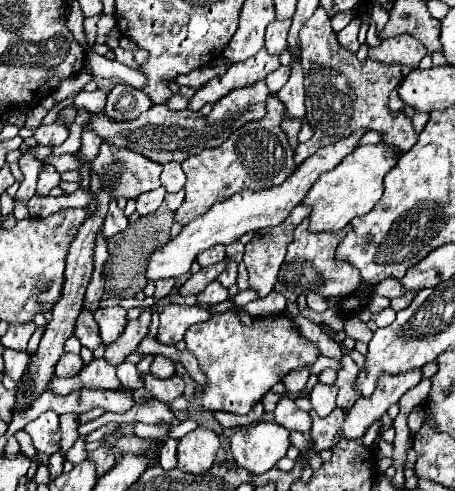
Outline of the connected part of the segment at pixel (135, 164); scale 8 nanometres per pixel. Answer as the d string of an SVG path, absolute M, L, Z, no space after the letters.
M103 141L99 149L101 149L99 155L91 161L91 169L101 177L101 189L109 189L113 199L119 199L119 197L136 199L149 189L157 189L161 186L160 175L163 167L157 165L155 161L139 153L133 153L125 147L113 147L107 141Z

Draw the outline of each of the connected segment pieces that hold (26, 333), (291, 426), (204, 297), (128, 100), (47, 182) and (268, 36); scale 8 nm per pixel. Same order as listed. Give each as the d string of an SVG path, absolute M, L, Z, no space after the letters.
M31 323L31 325L11 325L11 327L7 329L7 333L1 337L1 343L3 343L3 347L7 347L7 349L25 351L25 349L27 349L27 341L29 341L29 337L33 335L35 329L37 329L35 323Z
M281 397L279 399L273 415L275 415L275 423L285 425L289 431L307 433L311 429L311 417L309 417L309 413L297 409L297 405L293 403L293 399L289 399L289 397Z
M213 281L213 283L207 285L205 293L199 293L199 295L197 295L197 301L199 301L199 303L207 303L207 305L217 305L217 303L225 301L227 297L229 297L229 295L227 295L227 289L221 287L219 281Z
M117 85L107 95L105 113L113 121L131 121L131 119L137 119L149 107L151 107L151 101L149 97L145 97L143 91L131 85Z
M45 165L39 173L39 181L37 181L37 193L39 195L49 195L49 191L53 187L59 185L59 173L55 171L53 165Z
M273 21L265 33L265 49L269 55L281 55L287 49L287 31L291 21Z

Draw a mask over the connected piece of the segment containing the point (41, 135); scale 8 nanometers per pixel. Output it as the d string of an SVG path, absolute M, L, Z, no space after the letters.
M65 123L41 125L41 127L35 129L35 135L33 137L39 141L39 145L55 147L55 145L61 145L69 137L69 127Z

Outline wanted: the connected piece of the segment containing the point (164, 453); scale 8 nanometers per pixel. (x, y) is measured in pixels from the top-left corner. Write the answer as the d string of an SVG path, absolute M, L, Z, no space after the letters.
M167 439L163 445L161 445L161 449L159 449L159 455L157 455L157 463L165 469L165 471L169 471L169 469L173 469L173 467L177 467L177 439Z

